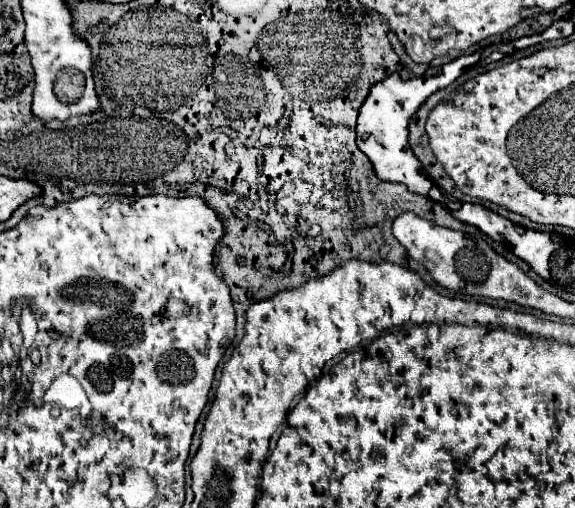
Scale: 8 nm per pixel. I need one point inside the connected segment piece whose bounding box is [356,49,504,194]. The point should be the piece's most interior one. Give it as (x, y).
(382, 131)

